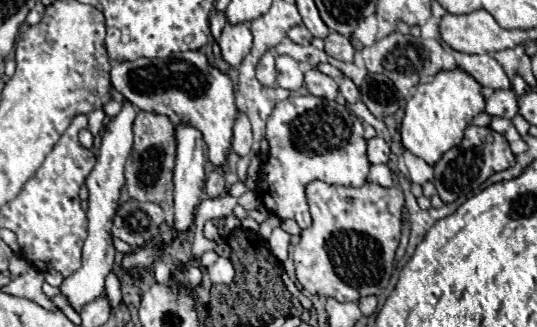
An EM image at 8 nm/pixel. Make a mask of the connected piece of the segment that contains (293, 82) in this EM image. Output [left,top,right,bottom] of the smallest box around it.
[276,56,304,90]

